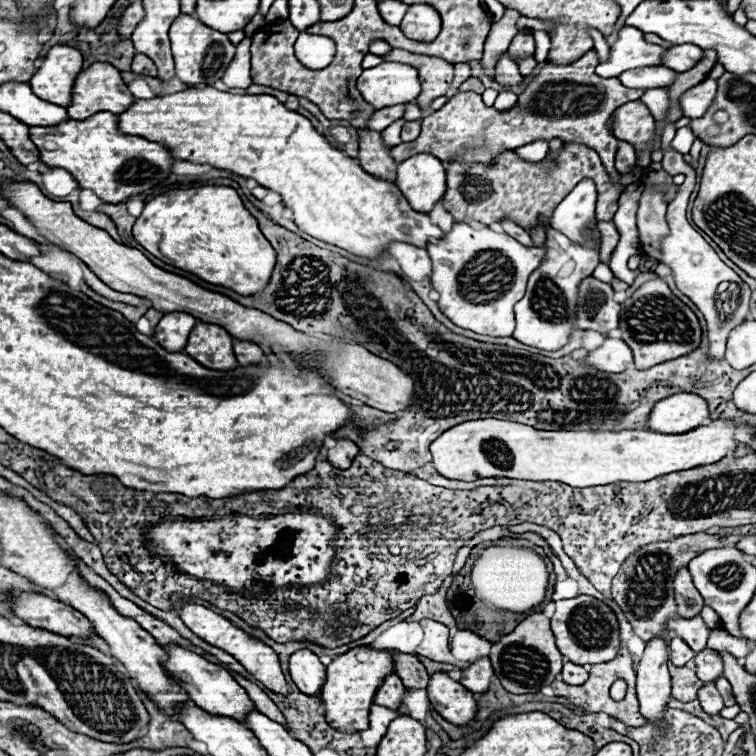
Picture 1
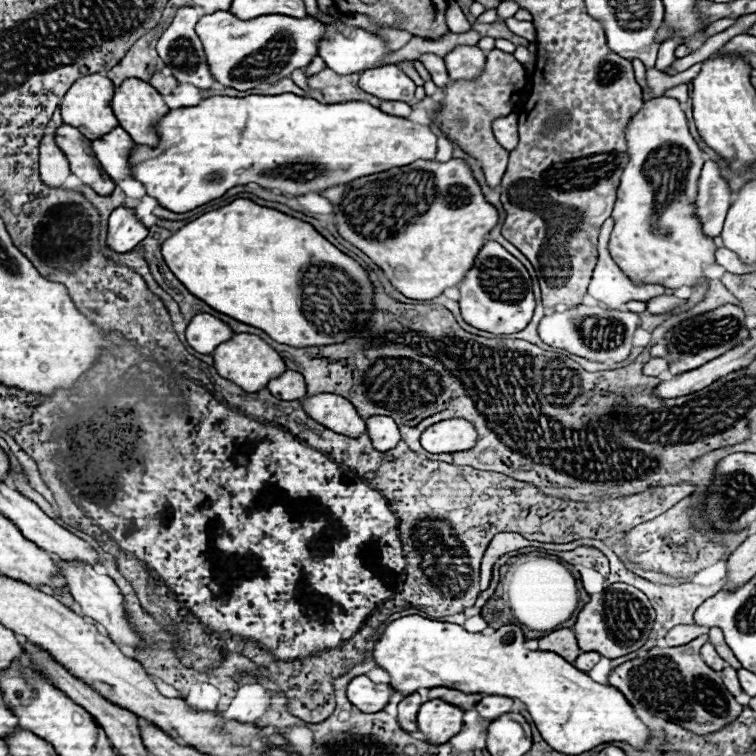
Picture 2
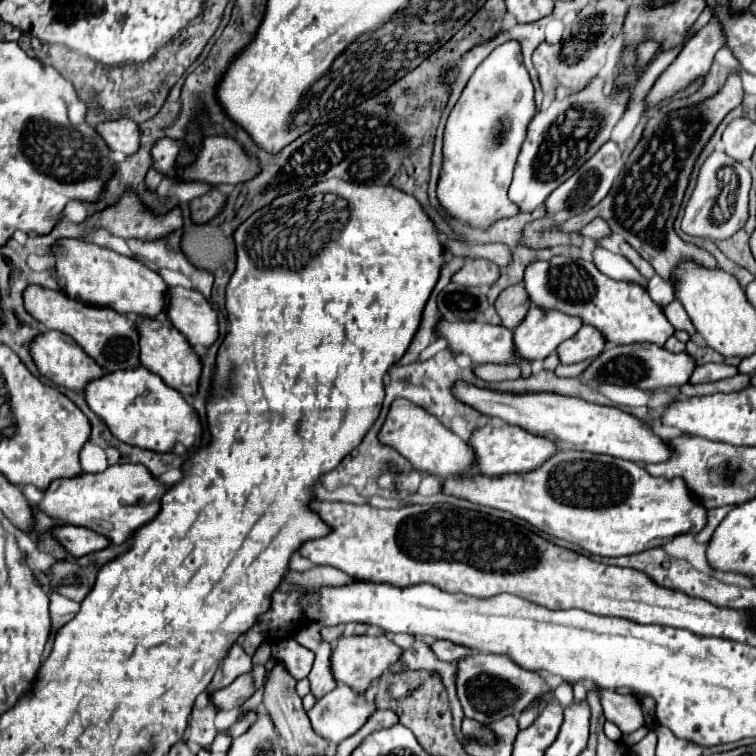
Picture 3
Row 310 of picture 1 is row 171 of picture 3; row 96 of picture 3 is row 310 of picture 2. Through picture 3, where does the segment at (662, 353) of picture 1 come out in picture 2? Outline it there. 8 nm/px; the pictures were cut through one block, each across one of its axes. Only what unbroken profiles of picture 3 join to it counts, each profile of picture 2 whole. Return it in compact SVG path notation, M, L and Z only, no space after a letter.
M724 304L716 310L682 320L678 326L674 326L664 334L664 344L668 348L668 362L670 362L668 370L672 374L682 374L686 370L700 368L702 364L714 360L714 356L722 356L722 352L728 352L730 348L740 344L746 334L748 328L746 328L744 310L734 304Z

